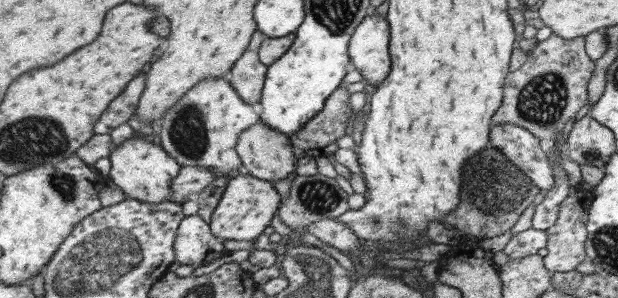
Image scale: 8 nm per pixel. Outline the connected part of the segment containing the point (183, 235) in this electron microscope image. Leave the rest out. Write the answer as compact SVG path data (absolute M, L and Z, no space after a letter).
M198 214L184 216L184 219L180 222L177 229L174 251L176 262L182 265L190 264L195 269L212 263L214 260L224 257L229 252L224 248L223 240L211 232L209 223L204 221Z

